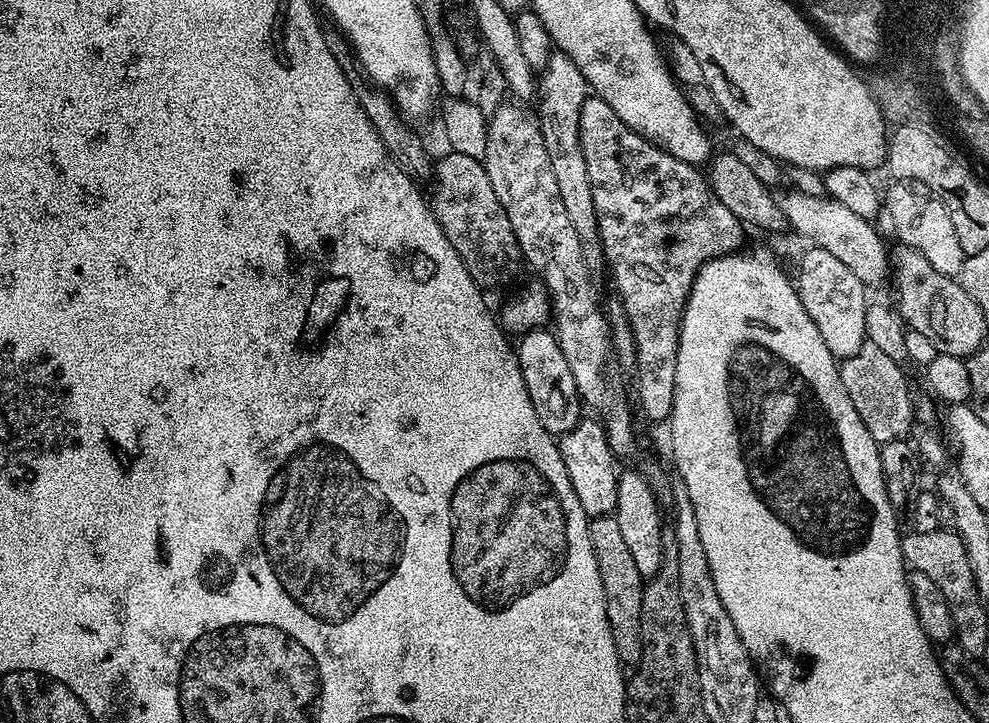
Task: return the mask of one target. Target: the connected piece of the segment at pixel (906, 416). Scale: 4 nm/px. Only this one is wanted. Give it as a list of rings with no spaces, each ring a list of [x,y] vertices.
[[[865,343],[858,354],[845,357],[840,364],[840,377],[863,425],[881,444],[905,437],[914,424],[914,400],[910,398],[903,367],[876,346]]]

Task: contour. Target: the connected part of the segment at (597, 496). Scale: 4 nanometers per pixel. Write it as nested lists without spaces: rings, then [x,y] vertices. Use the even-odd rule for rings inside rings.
[[[581,418],[569,432],[565,432],[559,437],[560,453],[562,462],[566,466],[566,474],[570,474],[570,486],[574,486],[574,494],[578,494],[578,506],[582,506],[584,513],[588,517],[610,516],[615,513],[616,503],[618,502],[618,457],[613,452],[608,441],[608,429],[603,423],[596,420]]]

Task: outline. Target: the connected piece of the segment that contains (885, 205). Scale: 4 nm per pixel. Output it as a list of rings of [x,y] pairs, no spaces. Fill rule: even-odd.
[[[893,179],[891,183],[888,192],[886,188],[883,193],[882,208],[886,216],[888,212],[888,220],[900,239],[897,241],[903,247],[912,248],[922,254],[922,258],[926,258],[926,262],[930,262],[930,266],[934,266],[938,274],[959,277],[965,254],[958,243],[954,222],[950,222],[950,214],[946,214],[946,206],[942,206],[939,196],[922,182]]]

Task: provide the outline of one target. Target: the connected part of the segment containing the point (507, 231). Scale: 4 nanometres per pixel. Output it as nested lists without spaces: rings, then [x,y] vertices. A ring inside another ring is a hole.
[[[449,151],[448,156],[437,159],[434,164],[434,181],[436,185],[430,192],[432,213],[436,215],[436,221],[442,226],[446,238],[450,238],[450,246],[458,250],[458,258],[466,266],[470,278],[481,290],[488,288],[500,288],[508,284],[520,272],[522,257],[518,238],[514,234],[514,226],[510,226],[510,218],[506,218],[506,210],[502,210],[502,202],[498,202],[498,194],[494,194],[494,186],[490,186],[490,174],[486,174],[483,163],[466,154]]]

